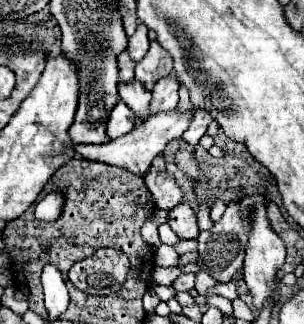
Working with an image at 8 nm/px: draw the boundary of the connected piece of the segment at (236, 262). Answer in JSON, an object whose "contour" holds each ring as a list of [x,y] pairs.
{"contour":[[[232,197],[222,219],[216,221],[210,231],[202,231],[198,237],[198,267],[214,277],[218,283],[228,283],[232,275],[242,267],[244,245],[248,245],[248,227],[244,227],[242,221],[240,197]]]}

